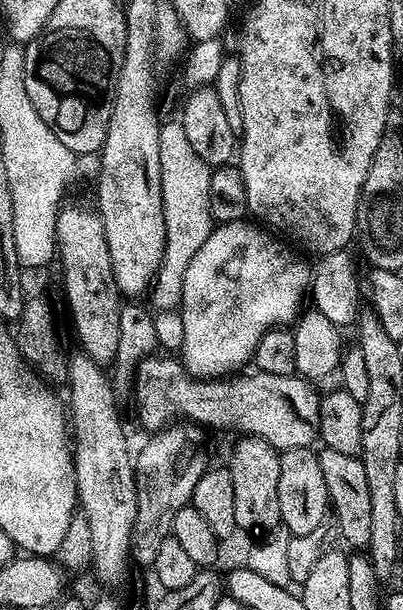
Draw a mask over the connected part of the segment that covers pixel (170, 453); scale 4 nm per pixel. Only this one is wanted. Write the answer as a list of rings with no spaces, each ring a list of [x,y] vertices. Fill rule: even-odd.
[[[179,420],[152,433],[133,458],[135,491],[137,492],[137,520],[131,533],[131,555],[136,567],[154,567],[161,543],[171,537],[173,516],[189,505],[197,480],[209,468],[207,438],[204,427],[190,421]]]

